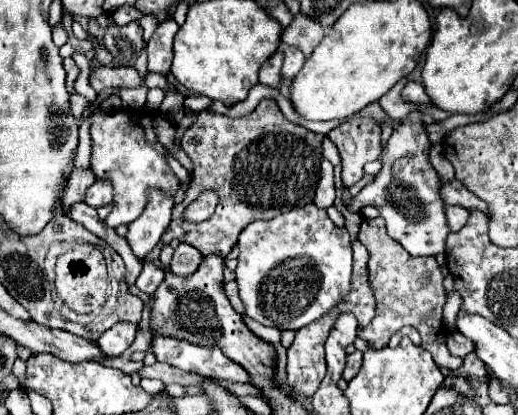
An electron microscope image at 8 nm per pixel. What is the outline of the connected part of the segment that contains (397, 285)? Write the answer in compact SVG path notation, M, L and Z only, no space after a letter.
M363 219L359 241L369 251L369 283L377 297L377 315L375 319L359 329L359 337L367 339L373 349L383 349L393 333L401 327L411 325L419 331L425 347L439 367L457 369L463 359L453 357L447 349L447 335L443 331L443 305L445 305L445 289L443 289L443 273L435 257L411 257L403 245L387 235L383 219Z

